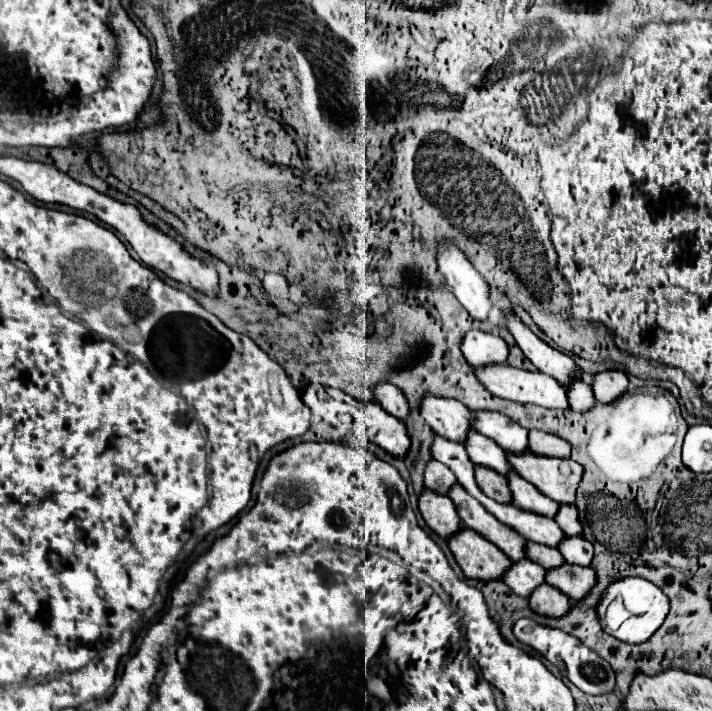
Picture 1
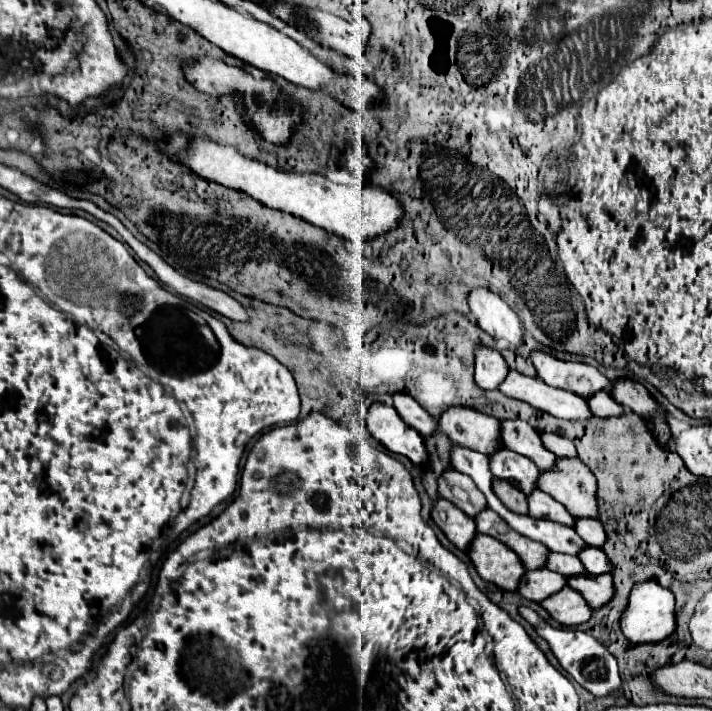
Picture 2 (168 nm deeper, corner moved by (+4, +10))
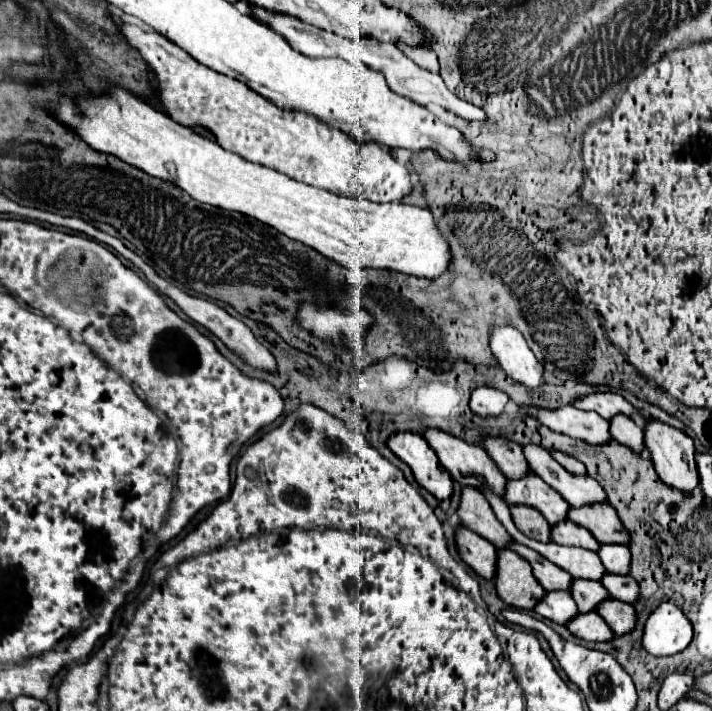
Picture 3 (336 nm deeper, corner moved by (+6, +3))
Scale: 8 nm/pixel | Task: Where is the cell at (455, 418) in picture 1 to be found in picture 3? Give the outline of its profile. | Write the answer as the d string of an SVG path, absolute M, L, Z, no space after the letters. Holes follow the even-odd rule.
M487 437L483 441L483 449L495 457L495 463L505 473L507 479L523 479L531 471L527 459L523 457L523 447L515 445L513 441L503 441L495 437Z

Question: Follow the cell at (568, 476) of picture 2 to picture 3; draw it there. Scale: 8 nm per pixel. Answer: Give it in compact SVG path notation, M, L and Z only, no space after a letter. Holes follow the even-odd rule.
M609 503L585 505L581 509L571 509L569 519L593 533L593 537L603 545L629 545L627 531L619 521L619 515Z

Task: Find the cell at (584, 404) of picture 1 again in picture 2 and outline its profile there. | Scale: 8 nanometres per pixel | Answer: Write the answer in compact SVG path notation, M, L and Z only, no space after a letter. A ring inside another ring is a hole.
M601 390L601 394L593 394L589 400L589 410L593 410L595 416L619 416L623 414L623 408L609 396L609 392Z

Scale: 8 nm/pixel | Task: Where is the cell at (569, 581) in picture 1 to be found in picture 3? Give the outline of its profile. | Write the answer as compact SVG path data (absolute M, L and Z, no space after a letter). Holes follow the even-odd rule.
M607 599L603 605L599 605L597 613L607 621L607 625L611 625L617 635L631 633L631 629L637 625L637 613L633 605L617 599Z

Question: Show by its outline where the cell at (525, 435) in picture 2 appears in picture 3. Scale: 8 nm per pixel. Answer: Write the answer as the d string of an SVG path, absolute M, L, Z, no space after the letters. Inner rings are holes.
M537 445L523 447L523 453L531 465L531 471L539 475L549 487L561 493L561 497L571 507L583 507L583 505L595 505L605 503L607 495L603 493L603 487L589 475L571 475L567 473L551 455L549 451L539 449Z

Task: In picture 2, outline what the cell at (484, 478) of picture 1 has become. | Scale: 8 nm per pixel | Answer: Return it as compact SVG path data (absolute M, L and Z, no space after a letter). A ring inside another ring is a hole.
M493 478L493 492L497 494L497 498L501 498L501 502L509 510L513 510L517 514L527 514L527 498L515 486L509 486L507 482L501 482L501 478Z

